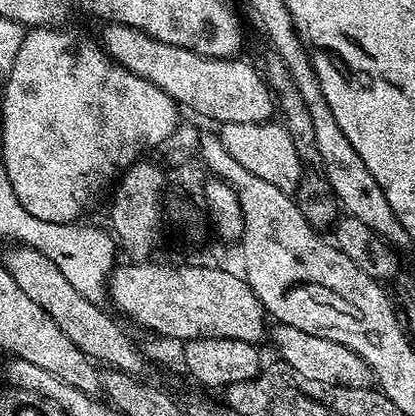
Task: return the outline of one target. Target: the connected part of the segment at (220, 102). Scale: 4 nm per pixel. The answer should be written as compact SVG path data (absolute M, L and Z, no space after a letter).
M107 22L102 31L100 46L114 62L120 64L124 69L136 73L142 79L152 81L164 93L168 93L178 104L179 108L195 111L206 119L211 119L214 125L224 123L269 123L275 118L276 104L274 92L267 85L265 78L260 74L259 68L250 63L245 63L242 57L231 57L229 59L213 59L207 55L197 55L176 45L168 45L164 41L152 38L135 27L129 27L123 23Z

